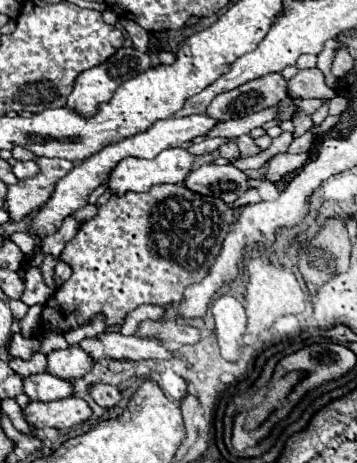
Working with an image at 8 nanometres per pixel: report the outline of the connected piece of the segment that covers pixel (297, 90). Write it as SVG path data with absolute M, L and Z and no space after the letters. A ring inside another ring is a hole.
M318 68L298 70L298 74L288 82L290 98L322 98L332 100L336 96L334 88L326 86L324 74Z

